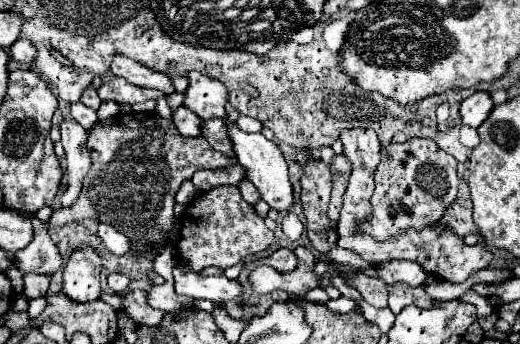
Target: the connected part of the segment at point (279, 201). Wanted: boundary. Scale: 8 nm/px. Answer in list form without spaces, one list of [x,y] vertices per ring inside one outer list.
[[[227,122],[227,132],[233,144],[233,152],[237,154],[239,164],[247,170],[247,178],[255,184],[261,198],[275,210],[289,210],[293,204],[293,188],[287,176],[287,162],[279,150],[279,146],[267,140],[263,134],[247,134],[235,122]]]

